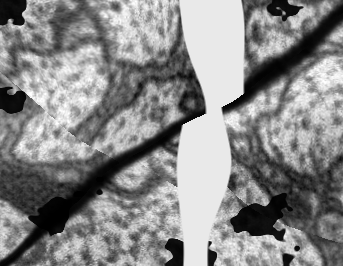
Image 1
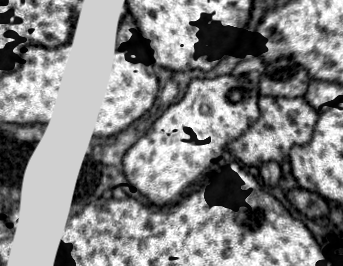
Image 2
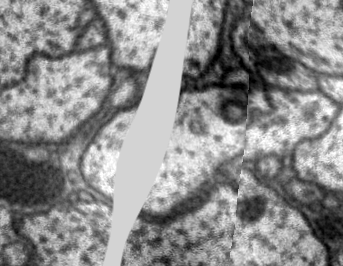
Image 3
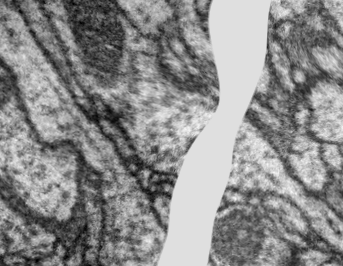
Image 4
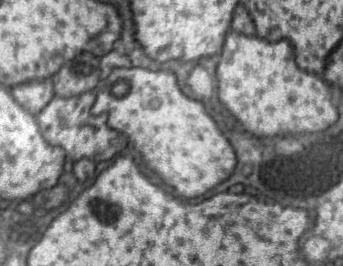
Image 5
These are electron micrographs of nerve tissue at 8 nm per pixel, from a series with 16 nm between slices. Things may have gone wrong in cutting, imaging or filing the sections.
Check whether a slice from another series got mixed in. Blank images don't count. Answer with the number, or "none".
4

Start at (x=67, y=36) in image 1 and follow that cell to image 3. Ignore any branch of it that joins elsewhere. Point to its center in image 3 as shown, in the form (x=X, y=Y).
(x=93, y=36)

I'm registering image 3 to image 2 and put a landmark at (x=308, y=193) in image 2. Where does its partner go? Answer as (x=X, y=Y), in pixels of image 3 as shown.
(x=305, y=184)

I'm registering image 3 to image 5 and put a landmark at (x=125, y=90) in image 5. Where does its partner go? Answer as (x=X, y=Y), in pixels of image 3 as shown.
(x=228, y=113)

